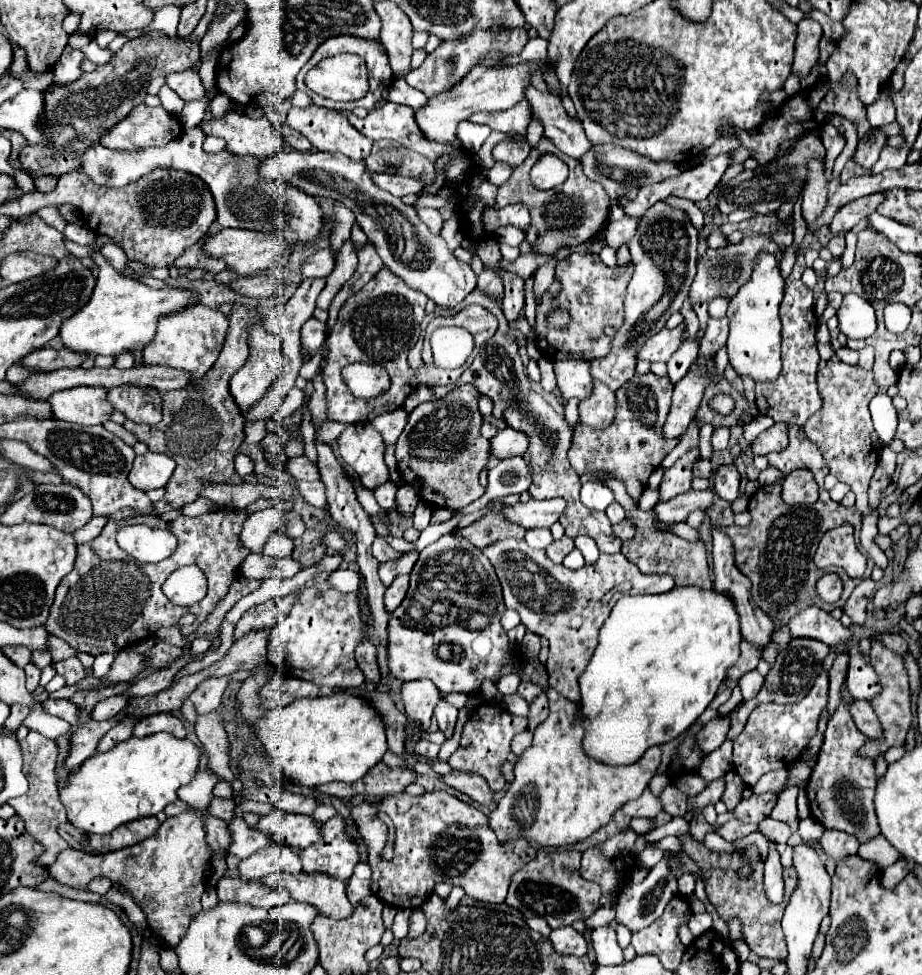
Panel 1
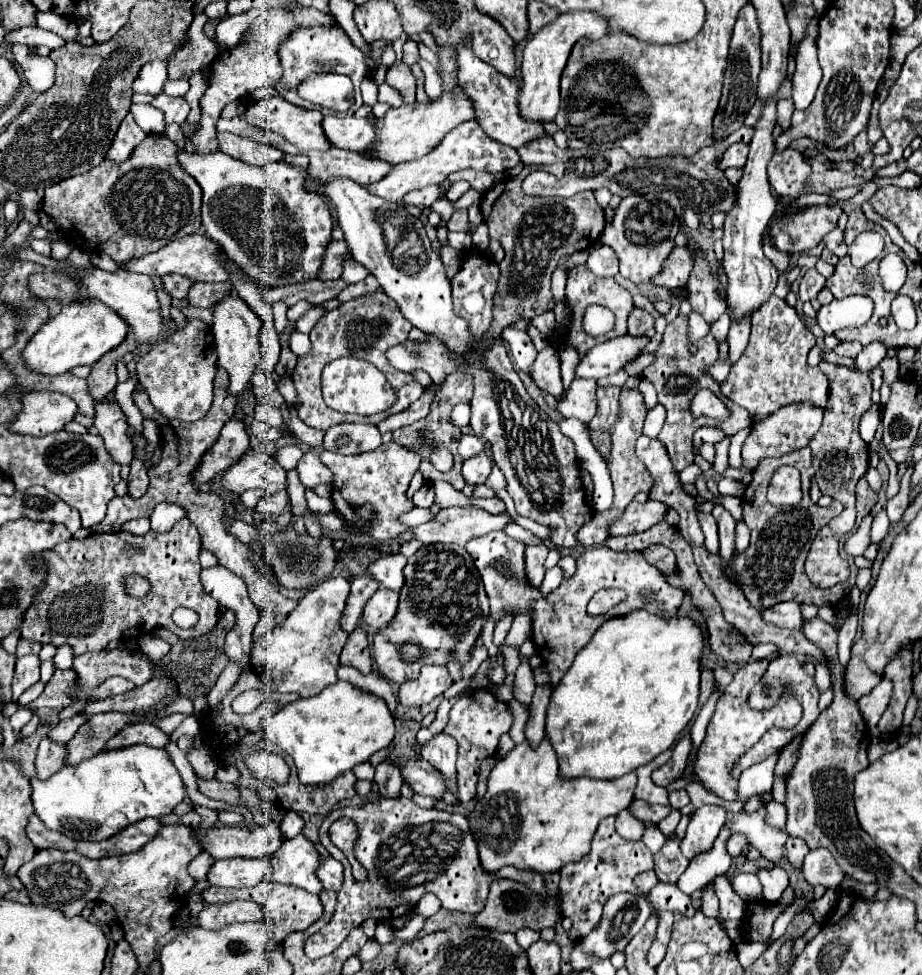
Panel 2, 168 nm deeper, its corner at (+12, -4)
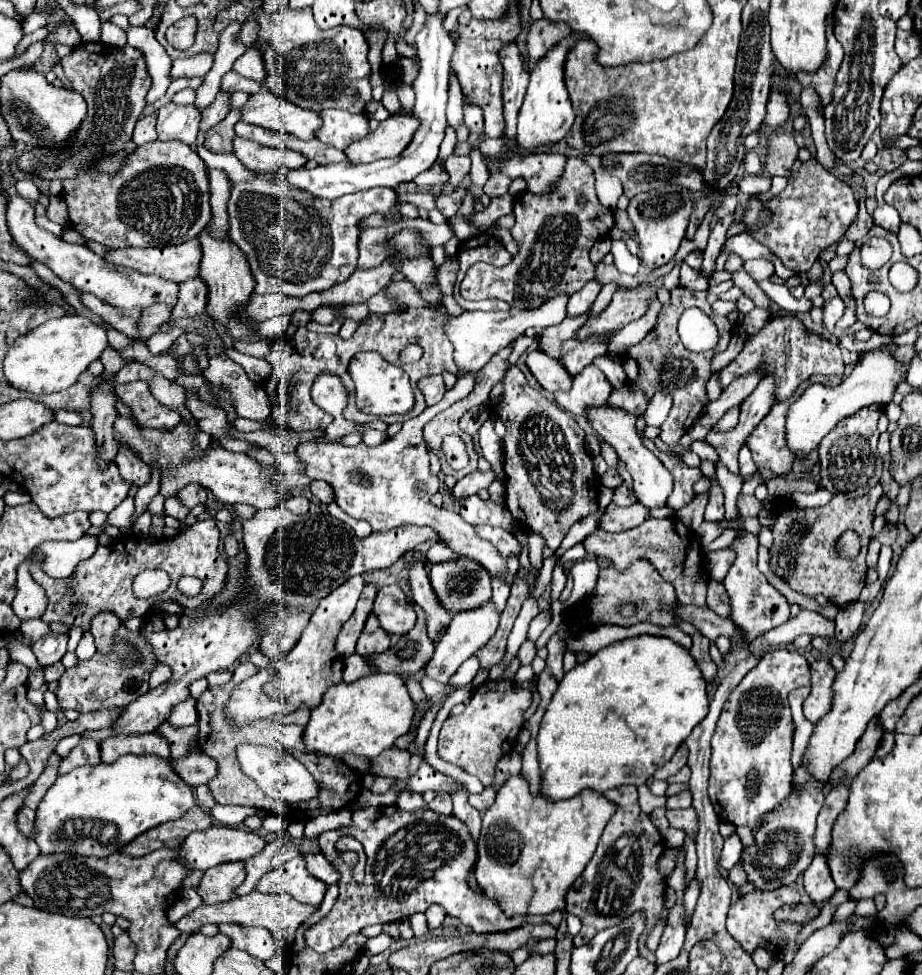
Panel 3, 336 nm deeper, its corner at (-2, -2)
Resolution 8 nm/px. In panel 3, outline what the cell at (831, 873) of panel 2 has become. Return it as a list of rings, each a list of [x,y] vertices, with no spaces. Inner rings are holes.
[[[817,854],[813,858],[813,862],[805,870],[803,878],[805,878],[805,890],[807,890],[807,894],[811,896],[811,900],[815,904],[827,902],[831,898],[831,894],[835,892],[835,888],[837,888],[833,878],[831,878],[827,858],[823,858],[823,854]]]

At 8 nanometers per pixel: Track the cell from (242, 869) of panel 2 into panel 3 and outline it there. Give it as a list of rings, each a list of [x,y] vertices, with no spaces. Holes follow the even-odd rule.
[[[243,862],[219,864],[215,868],[205,870],[197,892],[201,894],[205,904],[207,902],[209,904],[223,902],[223,900],[233,898],[233,890],[243,884],[245,876],[247,876],[247,872],[245,872],[245,864]]]

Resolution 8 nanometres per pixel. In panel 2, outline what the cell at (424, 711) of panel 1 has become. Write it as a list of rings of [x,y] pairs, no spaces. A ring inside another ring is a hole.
[[[423,664],[417,680],[409,680],[409,682],[401,684],[399,698],[405,706],[419,708],[421,704],[431,702],[437,694],[443,694],[451,684],[453,684],[453,680],[445,666]]]

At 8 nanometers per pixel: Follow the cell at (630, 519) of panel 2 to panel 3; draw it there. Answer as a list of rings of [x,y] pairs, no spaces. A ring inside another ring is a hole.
[[[635,502],[627,508],[617,508],[617,506],[607,506],[603,518],[601,518],[601,530],[605,532],[623,532],[631,530],[639,524],[643,524],[649,516],[651,508],[643,506],[641,502]]]

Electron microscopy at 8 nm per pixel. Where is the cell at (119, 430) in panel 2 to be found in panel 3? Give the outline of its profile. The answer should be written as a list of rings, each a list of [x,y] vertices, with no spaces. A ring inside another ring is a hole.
[[[121,444],[119,452],[115,456],[115,462],[119,466],[119,474],[123,474],[123,478],[127,478],[127,482],[143,486],[149,482],[149,474],[151,474],[151,466],[147,462],[143,462],[139,458],[139,454],[135,454],[135,450],[131,450],[131,446]]]

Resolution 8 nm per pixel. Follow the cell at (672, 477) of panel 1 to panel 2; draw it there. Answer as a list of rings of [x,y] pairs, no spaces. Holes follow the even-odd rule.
[[[677,316],[671,324],[667,324],[665,328],[665,334],[663,334],[663,340],[661,344],[657,346],[657,350],[653,352],[655,360],[643,370],[643,378],[647,378],[649,382],[653,382],[655,390],[657,390],[657,396],[659,396],[659,402],[665,406],[667,410],[667,420],[663,424],[663,430],[659,432],[657,440],[661,444],[665,444],[667,448],[667,454],[671,458],[671,464],[675,466],[675,470],[683,470],[685,466],[693,464],[693,444],[691,444],[691,438],[693,438],[693,432],[701,426],[709,426],[713,424],[715,420],[713,418],[693,418],[691,416],[691,400],[693,396],[701,390],[701,388],[707,388],[711,390],[727,408],[729,408],[729,416],[723,420],[723,422],[718,423],[720,428],[725,432],[733,436],[737,434],[741,428],[749,428],[753,422],[751,422],[751,416],[747,410],[743,410],[741,406],[737,406],[735,402],[731,402],[729,398],[725,398],[719,390],[719,384],[715,380],[711,380],[709,376],[703,374],[703,370],[707,366],[711,366],[717,356],[719,356],[719,346],[715,342],[715,338],[711,334],[707,334],[705,338],[701,338],[697,342],[697,352],[691,354],[691,348],[689,348],[689,338],[687,338],[687,332],[689,332],[689,326],[687,326],[687,316]]]

